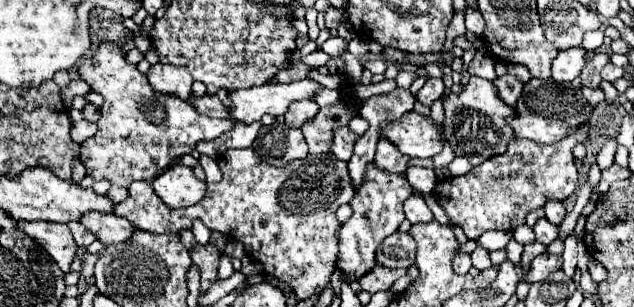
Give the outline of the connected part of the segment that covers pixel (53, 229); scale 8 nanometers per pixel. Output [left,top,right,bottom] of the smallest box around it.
[17,221,75,273]

